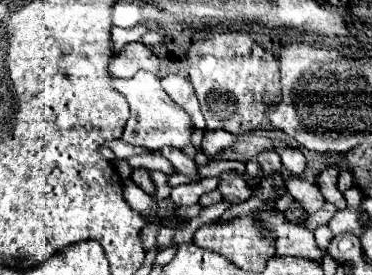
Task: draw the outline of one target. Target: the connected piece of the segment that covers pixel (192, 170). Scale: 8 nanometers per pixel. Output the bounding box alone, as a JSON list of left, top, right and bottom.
[160,147,200,181]

